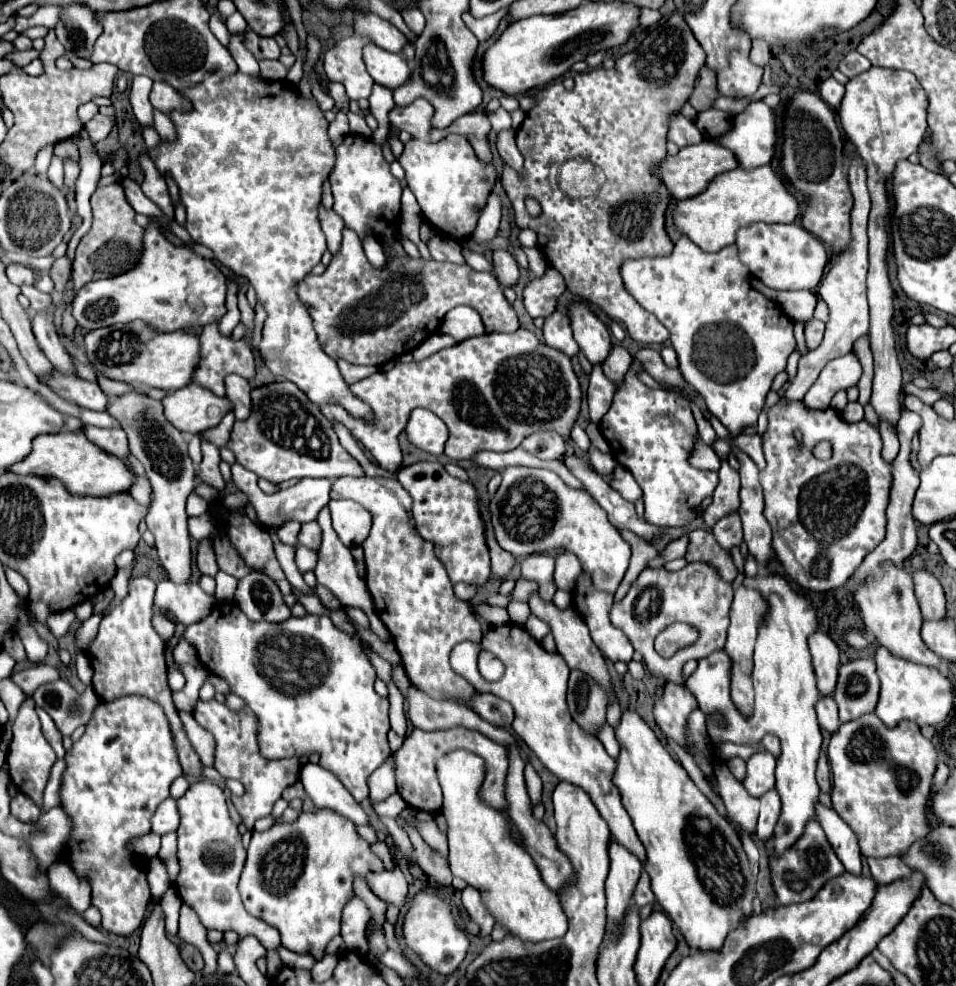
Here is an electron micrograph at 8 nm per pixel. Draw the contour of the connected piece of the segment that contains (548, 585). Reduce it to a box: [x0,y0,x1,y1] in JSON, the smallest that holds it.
[522,555,556,601]

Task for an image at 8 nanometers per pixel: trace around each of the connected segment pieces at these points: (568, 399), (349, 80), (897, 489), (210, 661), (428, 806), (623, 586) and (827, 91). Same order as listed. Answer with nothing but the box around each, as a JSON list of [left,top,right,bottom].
[[320,329,580,473],[324,33,374,100],[854,409,922,583],[182,603,390,803],[394,727,508,813],[614,531,658,601],[820,77,844,109]]

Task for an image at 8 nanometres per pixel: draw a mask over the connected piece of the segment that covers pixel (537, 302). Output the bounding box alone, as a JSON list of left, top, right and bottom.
[524,267,566,319]

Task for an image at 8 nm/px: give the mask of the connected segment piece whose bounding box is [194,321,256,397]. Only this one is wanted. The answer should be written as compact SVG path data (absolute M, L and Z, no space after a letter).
M218 321L216 323L208 323L200 335L200 343L202 343L202 361L200 367L194 373L194 381L206 389L210 389L212 393L216 393L218 397L224 395L224 377L230 373L236 373L244 379L252 379L256 373L256 363L254 363L254 353L250 349L250 345L240 339L240 341L232 341L230 337L222 335L218 331Z

